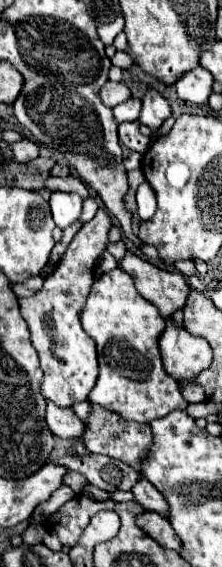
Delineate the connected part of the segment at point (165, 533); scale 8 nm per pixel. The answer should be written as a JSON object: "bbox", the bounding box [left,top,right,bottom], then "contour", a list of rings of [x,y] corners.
{"bbox":[137,511,181,551],"contour":[[[149,511],[137,519],[137,525],[141,525],[141,529],[145,529],[145,533],[149,533],[161,547],[181,551],[181,539],[173,533],[173,529],[165,517]]]}

